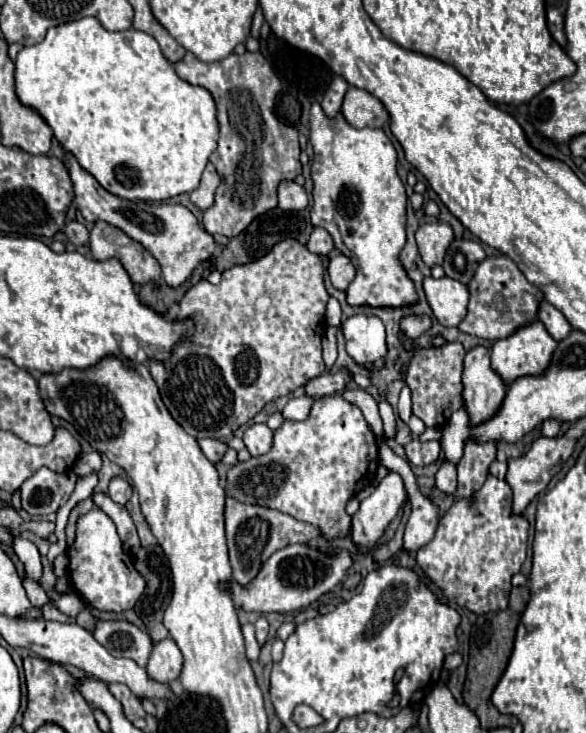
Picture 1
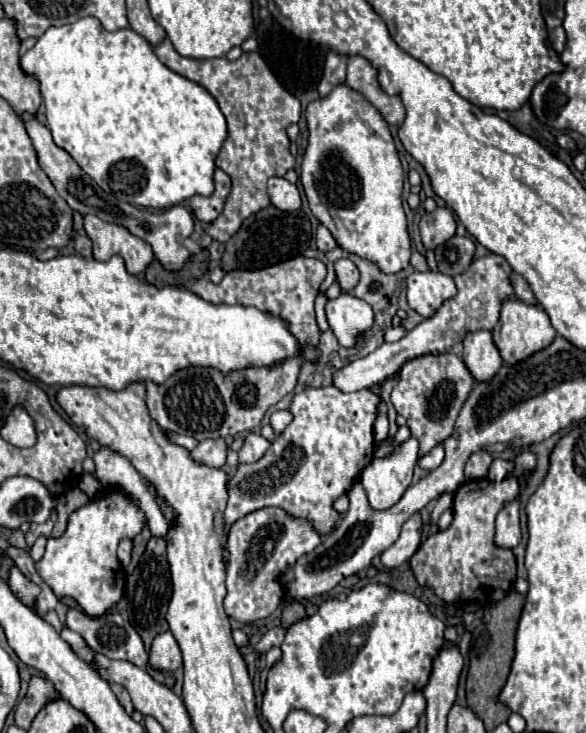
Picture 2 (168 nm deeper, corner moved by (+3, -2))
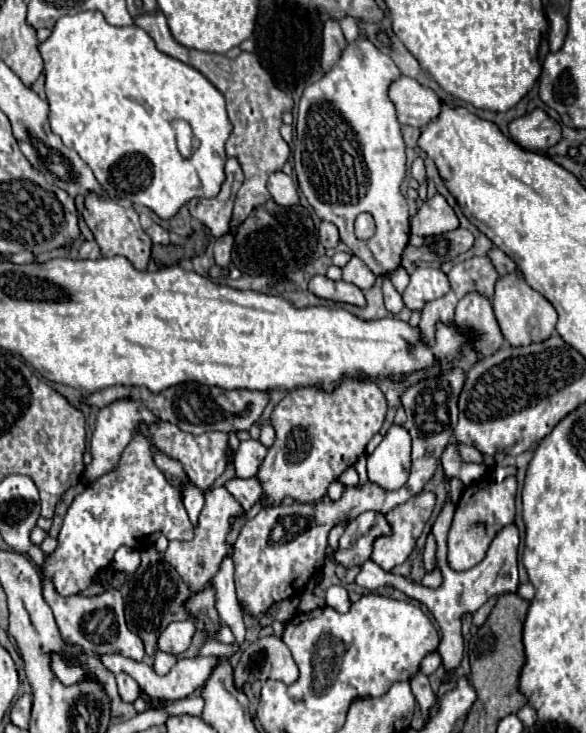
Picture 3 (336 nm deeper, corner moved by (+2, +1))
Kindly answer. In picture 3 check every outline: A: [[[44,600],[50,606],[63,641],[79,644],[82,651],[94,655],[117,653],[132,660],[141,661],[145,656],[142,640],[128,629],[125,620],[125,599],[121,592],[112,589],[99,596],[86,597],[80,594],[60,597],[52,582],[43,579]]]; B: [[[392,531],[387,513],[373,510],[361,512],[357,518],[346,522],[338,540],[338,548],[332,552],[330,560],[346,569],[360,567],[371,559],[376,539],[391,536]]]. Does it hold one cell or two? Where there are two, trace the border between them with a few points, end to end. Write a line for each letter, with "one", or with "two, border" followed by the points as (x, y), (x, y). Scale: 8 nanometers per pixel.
A: one
B: one

